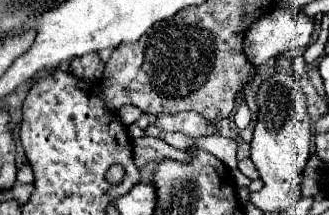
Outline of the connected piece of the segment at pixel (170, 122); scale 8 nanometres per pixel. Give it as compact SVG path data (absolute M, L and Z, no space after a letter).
M179 112L179 114L161 114L157 116L157 126L165 132L183 132L193 138L197 136L213 136L209 120L205 120L197 112Z

